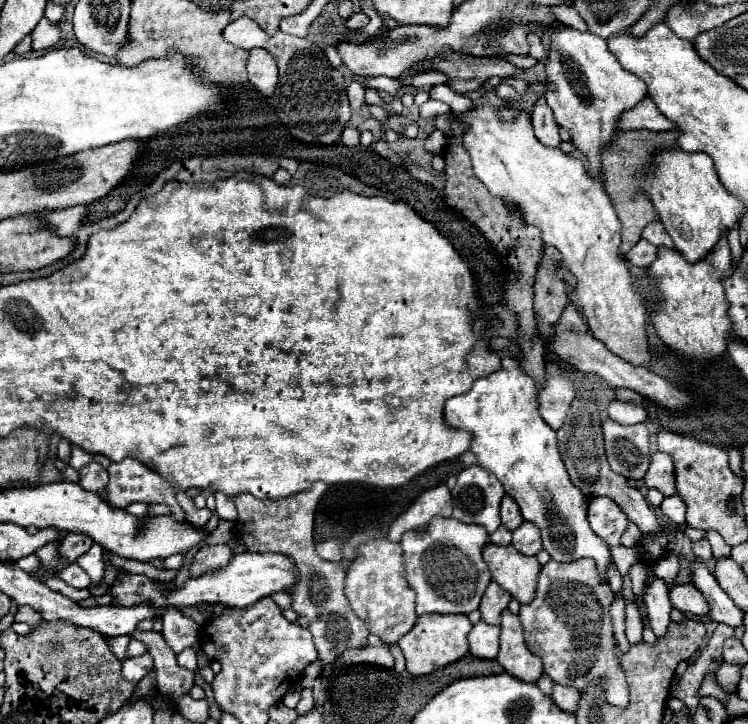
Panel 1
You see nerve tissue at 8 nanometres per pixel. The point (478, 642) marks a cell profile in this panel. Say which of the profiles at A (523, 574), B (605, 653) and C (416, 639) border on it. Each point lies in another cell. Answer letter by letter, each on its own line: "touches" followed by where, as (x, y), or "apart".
A: apart
B: apart
C: touches (467, 639)

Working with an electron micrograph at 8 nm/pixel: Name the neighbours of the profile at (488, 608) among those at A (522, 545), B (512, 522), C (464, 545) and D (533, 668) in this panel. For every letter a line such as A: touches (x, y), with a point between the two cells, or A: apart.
A: apart
B: apart
C: touches (482, 594)
D: touches (500, 616)

